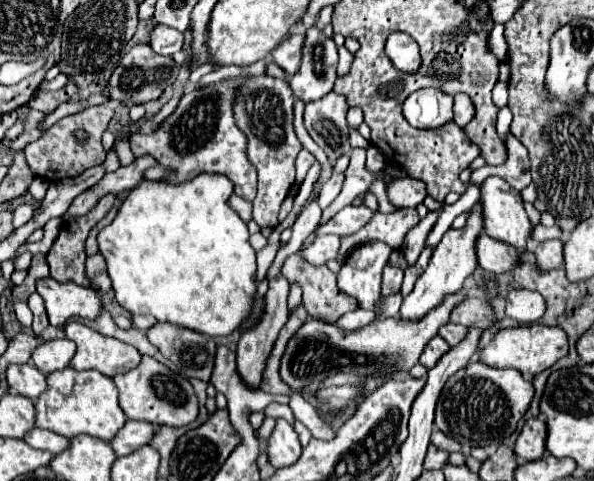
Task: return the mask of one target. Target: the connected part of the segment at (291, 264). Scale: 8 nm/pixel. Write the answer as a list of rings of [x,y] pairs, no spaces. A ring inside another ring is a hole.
[[[299,253],[289,255],[283,261],[281,275],[291,283],[299,283],[303,289],[303,305],[309,317],[321,317],[325,321],[337,321],[347,311],[357,309],[357,301],[337,289],[337,275],[325,265],[313,267],[301,259]]]

